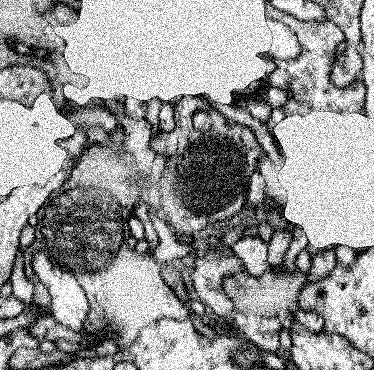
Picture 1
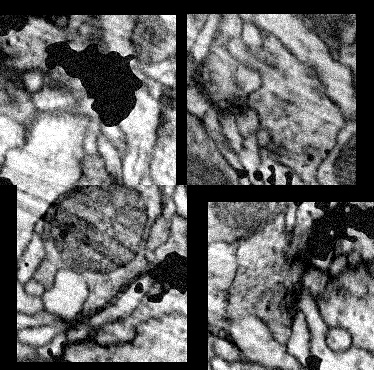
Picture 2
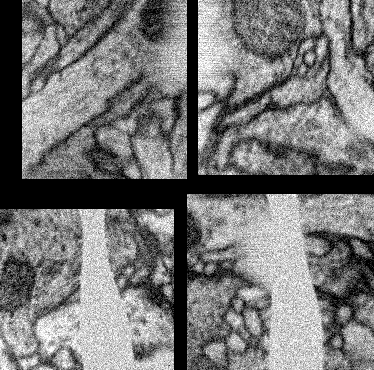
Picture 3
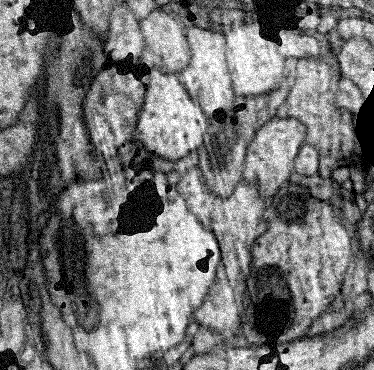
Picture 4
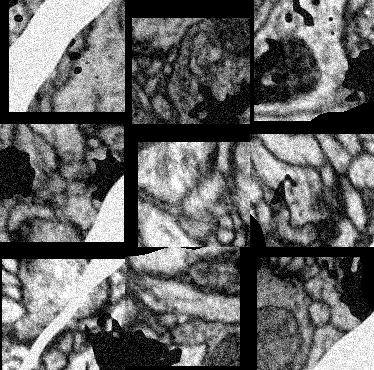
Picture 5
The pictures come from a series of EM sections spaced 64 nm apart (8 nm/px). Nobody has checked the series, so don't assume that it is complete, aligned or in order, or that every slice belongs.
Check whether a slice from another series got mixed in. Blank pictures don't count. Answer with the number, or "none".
4

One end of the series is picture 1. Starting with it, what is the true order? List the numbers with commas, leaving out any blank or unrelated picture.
1, 2, 3, 5

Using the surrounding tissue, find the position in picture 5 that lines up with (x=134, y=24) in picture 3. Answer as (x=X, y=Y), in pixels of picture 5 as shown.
(x=314, y=52)

